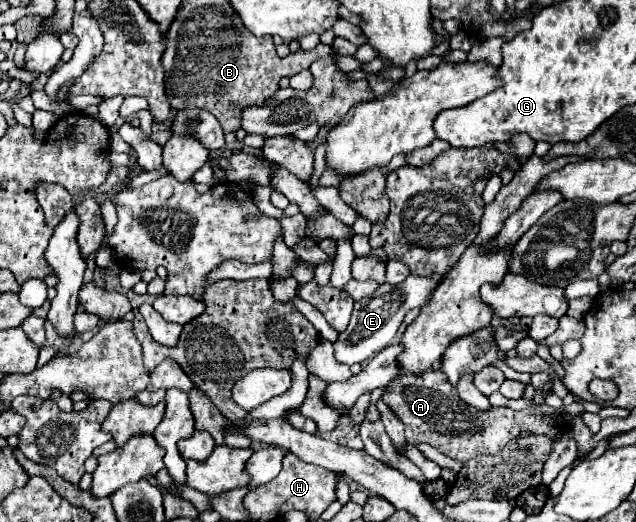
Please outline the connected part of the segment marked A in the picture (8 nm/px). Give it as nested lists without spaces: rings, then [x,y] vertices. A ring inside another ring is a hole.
[[[440,370],[424,372],[422,376],[412,374],[400,374],[392,384],[384,388],[382,400],[396,412],[396,416],[402,420],[406,430],[406,440],[412,446],[418,444],[430,444],[442,454],[450,458],[458,458],[460,462],[466,462],[474,456],[482,454],[496,454],[502,446],[506,446],[510,440],[514,440],[522,430],[534,432],[534,434],[546,434],[554,438],[560,430],[568,428],[568,422],[562,412],[568,412],[572,416],[578,416],[584,412],[582,404],[572,402],[570,406],[562,406],[562,410],[554,410],[546,404],[542,404],[538,410],[530,408],[522,412],[514,412],[512,408],[490,408],[486,414],[478,414],[468,404],[464,404],[458,398],[456,388],[452,388],[446,380],[446,376]],[[542,414],[556,414],[558,420],[546,420]]]

